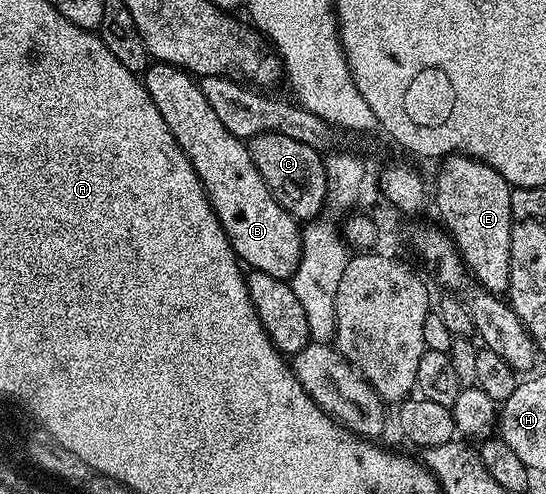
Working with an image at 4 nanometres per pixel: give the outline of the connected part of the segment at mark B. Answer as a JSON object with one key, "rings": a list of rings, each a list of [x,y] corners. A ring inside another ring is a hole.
{"rings":[[[154,62],[149,70],[144,72],[143,82],[151,101],[155,101],[155,109],[159,109],[163,121],[167,121],[167,129],[171,129],[179,149],[183,149],[183,153],[191,161],[205,195],[209,198],[209,204],[215,209],[238,260],[245,265],[253,263],[249,264],[252,270],[271,273],[271,277],[276,279],[292,280],[293,272],[299,269],[302,228],[293,216],[287,215],[277,200],[270,196],[267,185],[261,182],[259,169],[253,167],[251,153],[246,144],[237,140],[234,135],[229,135],[227,129],[221,127],[219,116],[213,112],[211,105],[205,103],[203,89],[198,80],[191,77],[189,72],[182,71],[180,67]]]}

